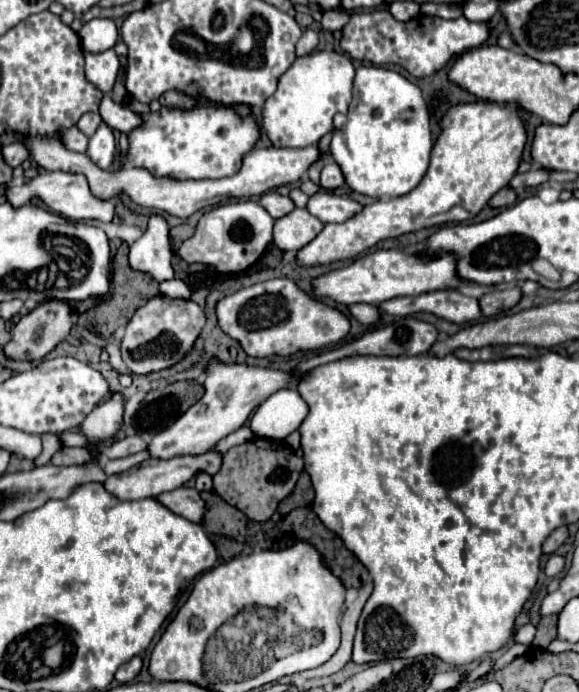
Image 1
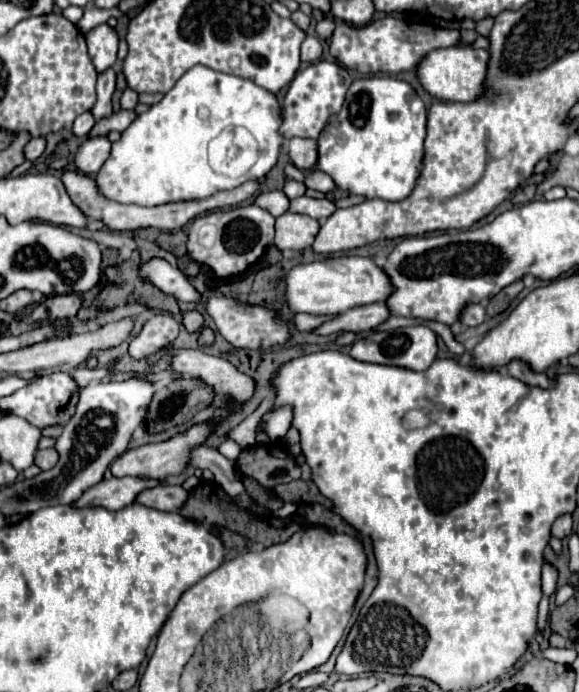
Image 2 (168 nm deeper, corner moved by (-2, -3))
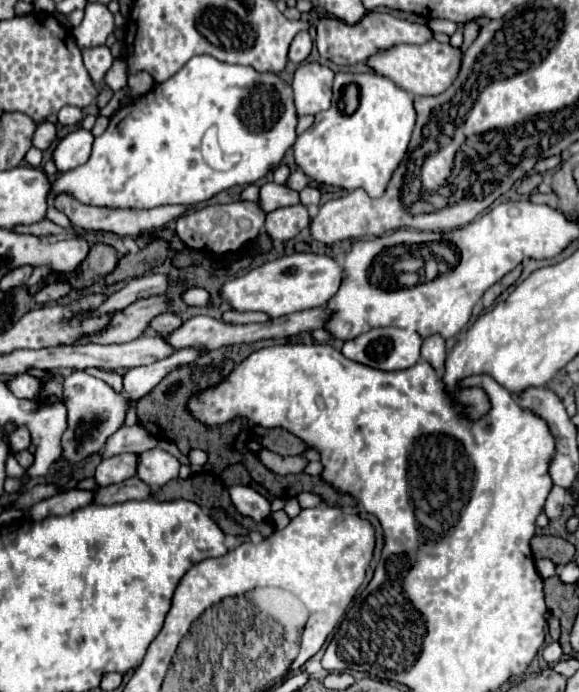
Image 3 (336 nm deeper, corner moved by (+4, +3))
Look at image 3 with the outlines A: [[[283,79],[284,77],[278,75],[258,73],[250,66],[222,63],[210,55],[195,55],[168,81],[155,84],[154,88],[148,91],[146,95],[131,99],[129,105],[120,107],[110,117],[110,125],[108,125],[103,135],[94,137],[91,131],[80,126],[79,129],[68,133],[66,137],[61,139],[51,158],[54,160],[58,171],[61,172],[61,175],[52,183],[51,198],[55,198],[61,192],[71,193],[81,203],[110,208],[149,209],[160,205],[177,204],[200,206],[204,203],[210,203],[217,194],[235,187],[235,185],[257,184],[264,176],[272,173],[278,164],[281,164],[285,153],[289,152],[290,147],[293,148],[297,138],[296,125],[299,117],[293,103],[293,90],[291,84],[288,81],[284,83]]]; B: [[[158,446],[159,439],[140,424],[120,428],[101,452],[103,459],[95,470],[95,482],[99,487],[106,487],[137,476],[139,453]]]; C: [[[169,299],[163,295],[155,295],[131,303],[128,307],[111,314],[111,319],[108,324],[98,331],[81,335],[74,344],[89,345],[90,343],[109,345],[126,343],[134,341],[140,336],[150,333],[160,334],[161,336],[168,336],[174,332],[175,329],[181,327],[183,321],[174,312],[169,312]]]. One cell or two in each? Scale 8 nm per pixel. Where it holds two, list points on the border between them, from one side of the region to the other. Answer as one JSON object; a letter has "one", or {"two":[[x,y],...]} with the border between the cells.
{"A":{"two":[[95,137],[89,157],[82,164],[61,173]]},"B":{"two":[[138,454],[127,451],[111,454],[103,458]]},"C":{"two":[[168,312],[164,311],[158,314],[148,324],[149,330]]}}

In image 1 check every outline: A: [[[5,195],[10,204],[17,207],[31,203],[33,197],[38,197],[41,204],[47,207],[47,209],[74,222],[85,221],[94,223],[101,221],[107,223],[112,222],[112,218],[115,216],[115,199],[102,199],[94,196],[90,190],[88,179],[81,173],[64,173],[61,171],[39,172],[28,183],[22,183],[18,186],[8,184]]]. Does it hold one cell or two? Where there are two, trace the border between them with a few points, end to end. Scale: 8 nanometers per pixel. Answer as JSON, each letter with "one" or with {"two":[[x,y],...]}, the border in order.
{"A":"one"}

